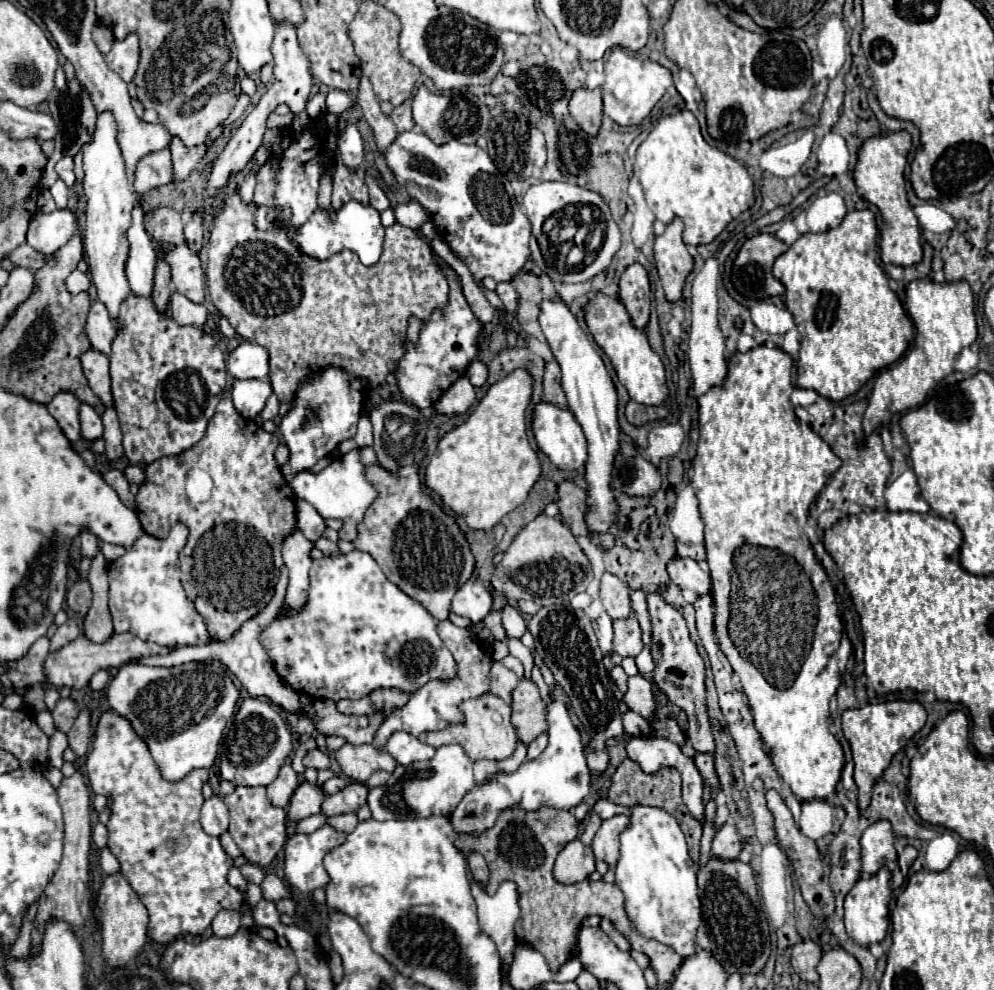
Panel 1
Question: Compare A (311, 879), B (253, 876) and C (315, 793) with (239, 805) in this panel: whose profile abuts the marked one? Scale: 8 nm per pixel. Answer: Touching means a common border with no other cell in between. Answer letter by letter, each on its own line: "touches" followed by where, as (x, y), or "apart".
A: touches (285, 842)
B: touches (255, 864)
C: touches (287, 816)

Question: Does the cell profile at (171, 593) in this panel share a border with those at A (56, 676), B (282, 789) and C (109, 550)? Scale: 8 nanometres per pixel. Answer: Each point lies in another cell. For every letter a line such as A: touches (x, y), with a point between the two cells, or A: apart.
A: touches (144, 640)
B: apart
C: touches (117, 558)

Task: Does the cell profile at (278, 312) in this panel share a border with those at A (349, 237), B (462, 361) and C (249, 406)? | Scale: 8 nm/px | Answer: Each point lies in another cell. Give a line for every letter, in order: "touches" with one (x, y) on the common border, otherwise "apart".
A: touches (343, 250)
B: touches (447, 283)
C: touches (270, 385)

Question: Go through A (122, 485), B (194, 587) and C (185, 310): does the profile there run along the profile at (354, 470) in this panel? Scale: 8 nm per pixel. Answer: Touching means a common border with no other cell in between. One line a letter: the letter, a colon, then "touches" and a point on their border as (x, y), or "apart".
A: apart
B: touches (293, 491)
C: apart

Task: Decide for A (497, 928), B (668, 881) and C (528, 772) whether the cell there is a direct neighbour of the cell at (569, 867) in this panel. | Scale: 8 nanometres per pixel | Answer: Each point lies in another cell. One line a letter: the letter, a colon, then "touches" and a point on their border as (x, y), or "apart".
A: apart
B: apart
C: apart

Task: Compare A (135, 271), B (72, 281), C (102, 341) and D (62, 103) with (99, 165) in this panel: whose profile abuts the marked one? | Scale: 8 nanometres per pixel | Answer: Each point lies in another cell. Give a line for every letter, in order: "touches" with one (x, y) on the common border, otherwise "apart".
A: touches (129, 246)
B: touches (90, 279)
C: touches (106, 310)
D: touches (92, 134)

